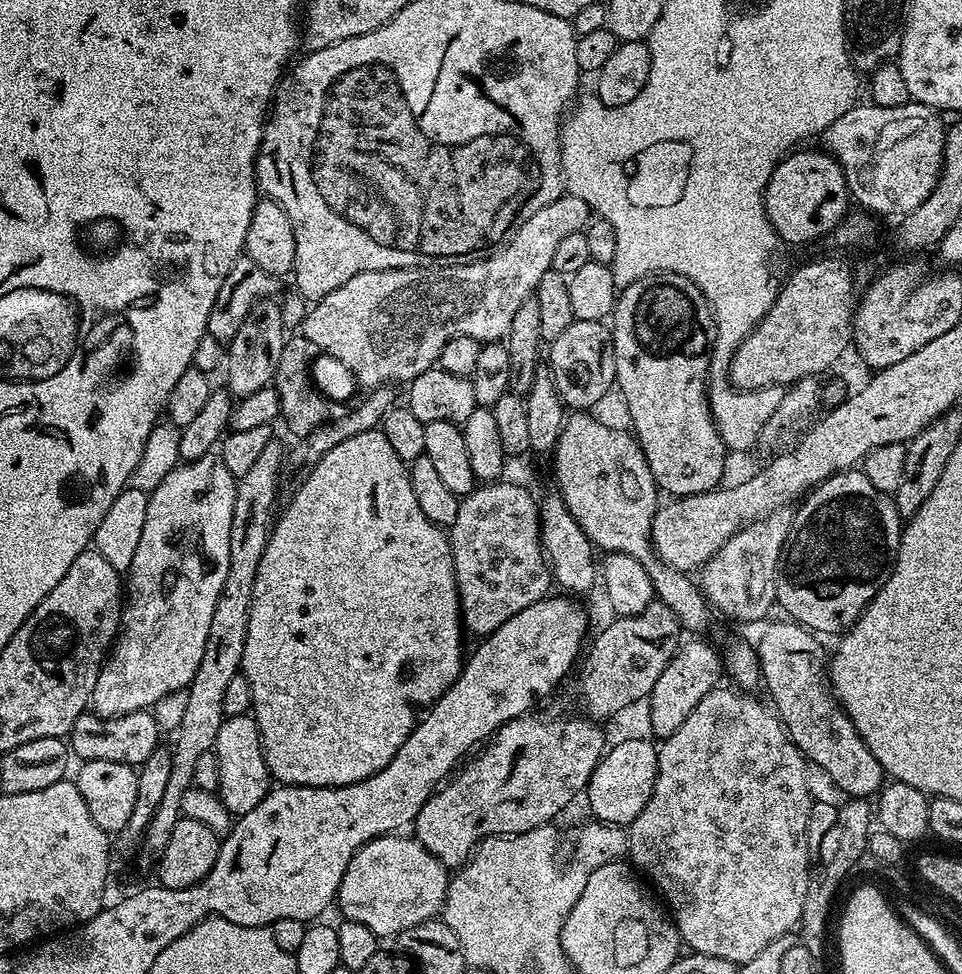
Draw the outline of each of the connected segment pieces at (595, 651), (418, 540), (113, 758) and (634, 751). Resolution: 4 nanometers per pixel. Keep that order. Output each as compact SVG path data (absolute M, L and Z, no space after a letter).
M659 602L652 603L638 616L622 616L613 621L597 634L580 676L583 715L593 722L607 722L624 706L651 696L654 682L658 682L662 670L676 655L682 640L680 619Z
M383 431L359 432L342 442L338 442L338 446L334 446L334 450L330 450L319 462L311 465L310 471L307 473L309 476L301 482L300 489L293 494L292 501L288 504L288 509L284 513L281 511L278 519L273 523L272 535L269 536L268 545L262 554L262 562L258 562L258 578L254 578L254 594L250 602L250 622L246 626L246 646L242 646L240 670L246 678L246 682L250 684L250 690L252 691L252 710L250 715L256 721L260 731L260 741L262 742L262 750L266 758L266 766L271 779L279 782L281 785L293 788L342 788L347 784L358 784L363 780L369 780L371 776L378 774L392 761L394 754L398 754L398 750L406 742L408 735L416 729L418 723L416 711L419 708L421 710L431 708L439 700L440 695L460 677L460 670L466 663L466 648L464 652L464 644L460 641L462 617L460 615L460 595L456 589L456 576L454 574L454 564L452 563L452 541L445 529L440 528L434 522L430 522L430 518L426 518L426 514L422 514L422 509L419 508L418 502L414 498L414 486L410 486L408 470L409 465L405 461L400 460L398 454L394 454L394 449L390 447L390 442L386 442Z
M151 711L132 712L128 716L113 716L111 718L101 718L95 714L85 714L74 722L70 733L70 752L73 757L77 756L77 761L87 762L89 760L101 760L102 762L118 762L119 764L131 764L139 766L144 764L154 754L154 750L161 747L162 733L154 722Z
M651 739L620 742L609 747L603 757L596 763L592 776L588 779L586 797L588 808L601 824L627 826L642 814L646 802L650 802L658 774L657 745Z

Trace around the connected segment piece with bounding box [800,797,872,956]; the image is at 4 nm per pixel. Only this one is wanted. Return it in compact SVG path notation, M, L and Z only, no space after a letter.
M851 797L839 805L838 821L834 824L833 829L827 833L823 839L824 847L832 850L827 854L826 862L820 863L813 867L808 879L805 905L803 907L803 918L800 923L801 930L804 931L802 936L805 945L810 949L811 955L818 955L823 951L824 941L823 934L827 922L830 922L834 904L832 904L844 878L849 876L860 856L862 856L868 847L868 838L872 826L872 806L865 797Z

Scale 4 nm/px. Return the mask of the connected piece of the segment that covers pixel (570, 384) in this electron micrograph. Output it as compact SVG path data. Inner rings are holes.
M578 320L572 321L570 326L566 326L566 331L558 334L550 342L549 350L546 352L547 367L552 369L552 380L556 384L556 389L561 400L572 410L592 410L592 407L607 394L613 391L616 383L616 359L614 358L614 346L612 345L612 329L607 323L598 320Z

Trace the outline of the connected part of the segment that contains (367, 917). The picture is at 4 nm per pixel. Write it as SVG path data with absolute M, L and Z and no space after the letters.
M404 834L377 836L353 854L350 866L342 878L338 893L341 917L366 926L377 938L394 938L400 932L441 915L448 893L449 879L449 869L445 868L442 862L438 862L438 858L434 858L434 854L427 852L414 838L408 837L407 840Z

